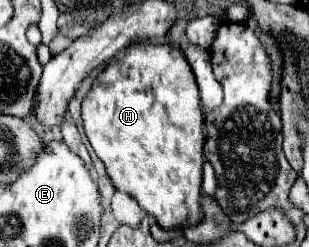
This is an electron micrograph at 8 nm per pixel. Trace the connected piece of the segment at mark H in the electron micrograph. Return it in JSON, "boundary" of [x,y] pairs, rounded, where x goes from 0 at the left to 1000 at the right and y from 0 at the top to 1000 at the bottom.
{"boundary":[[[447,178],[362,235],[265,413],[265,486],[278,551],[317,640],[337,656],[375,769],[427,785],[453,842],[505,883],[524,931],[621,915],[654,891],[647,785],[660,672],[660,470],[641,340],[583,202],[550,178]]]}

